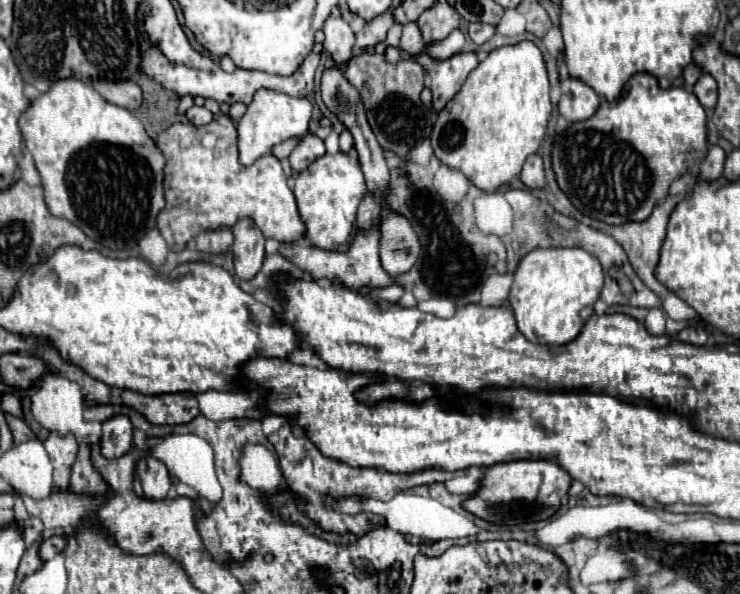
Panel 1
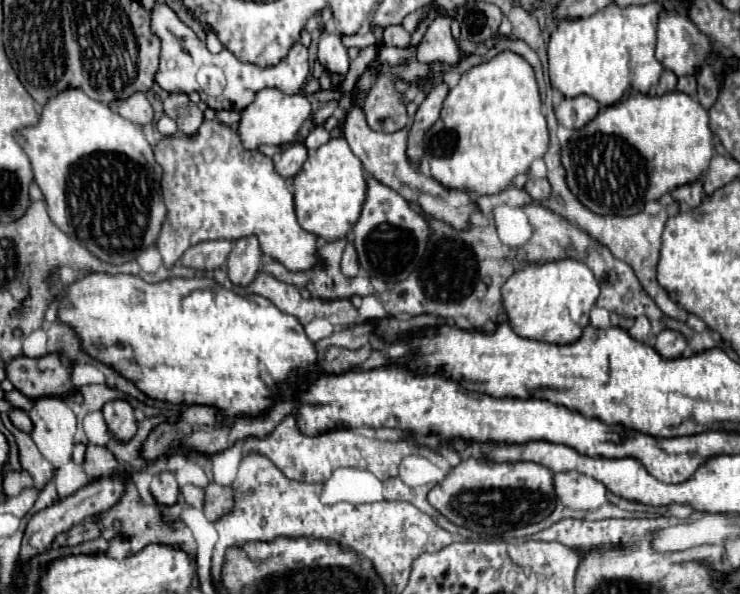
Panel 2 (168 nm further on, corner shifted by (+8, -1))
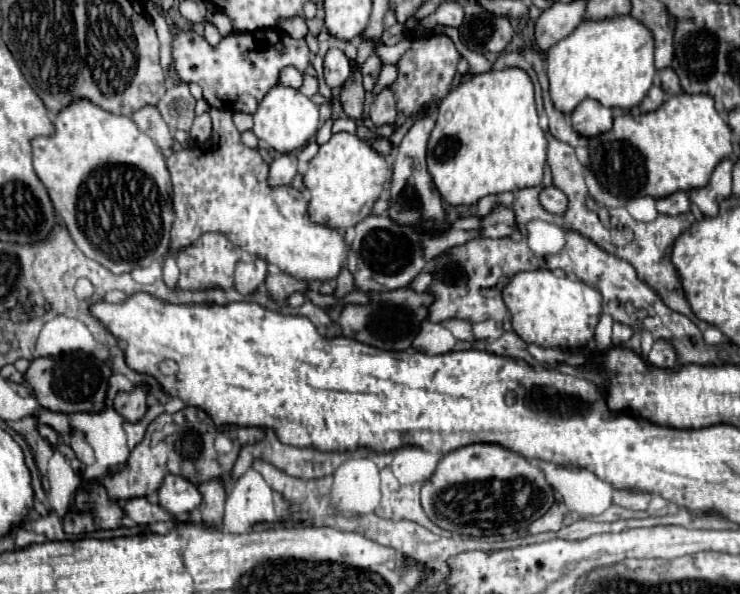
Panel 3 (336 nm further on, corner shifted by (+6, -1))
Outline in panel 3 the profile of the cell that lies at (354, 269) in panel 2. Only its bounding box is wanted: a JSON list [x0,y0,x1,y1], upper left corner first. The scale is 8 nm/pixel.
[333,267,353,301]

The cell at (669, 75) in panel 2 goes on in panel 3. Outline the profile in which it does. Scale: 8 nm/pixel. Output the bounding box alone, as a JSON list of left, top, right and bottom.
[639,81,663,113]

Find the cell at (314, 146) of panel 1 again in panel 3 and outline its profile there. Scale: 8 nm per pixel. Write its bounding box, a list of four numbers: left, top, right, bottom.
[267,153,297,187]

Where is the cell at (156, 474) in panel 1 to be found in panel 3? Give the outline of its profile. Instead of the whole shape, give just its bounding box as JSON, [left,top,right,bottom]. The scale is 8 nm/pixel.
[159,475,201,515]

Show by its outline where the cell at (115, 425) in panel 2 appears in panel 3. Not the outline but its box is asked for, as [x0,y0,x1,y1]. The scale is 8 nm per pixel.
[113,385,149,421]

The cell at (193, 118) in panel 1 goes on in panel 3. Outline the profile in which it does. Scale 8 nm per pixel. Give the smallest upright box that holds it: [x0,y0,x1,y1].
[157,83,195,131]

